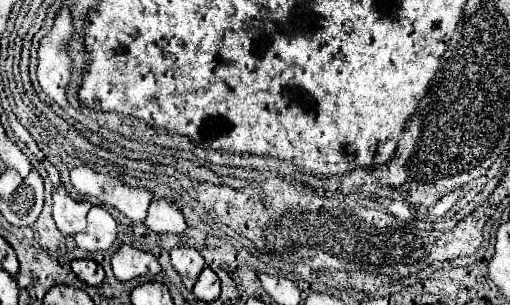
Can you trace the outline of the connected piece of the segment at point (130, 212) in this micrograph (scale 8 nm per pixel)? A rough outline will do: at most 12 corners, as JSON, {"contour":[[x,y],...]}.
{"contour":[[85,167],[85,183],[73,183],[83,197],[119,209],[143,223],[151,191]]}

